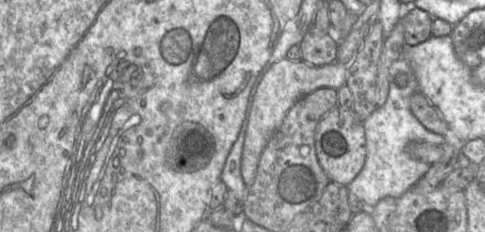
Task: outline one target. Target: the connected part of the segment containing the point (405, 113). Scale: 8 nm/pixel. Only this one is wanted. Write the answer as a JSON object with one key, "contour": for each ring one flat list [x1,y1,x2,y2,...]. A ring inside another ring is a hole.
{"contour":[[401,56,389,68,389,93,386,102,363,122,366,138,365,164,356,178,347,185,349,192,355,194,367,209,372,209,385,197,399,199,430,169,432,164,413,159,406,152,406,147,411,142,423,141,439,147,445,144,444,135,427,130,412,113,410,98,418,90,415,73,408,60],[400,72,407,76,405,87,394,83,395,76]]}

